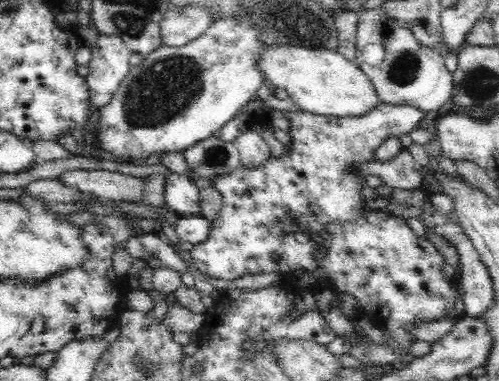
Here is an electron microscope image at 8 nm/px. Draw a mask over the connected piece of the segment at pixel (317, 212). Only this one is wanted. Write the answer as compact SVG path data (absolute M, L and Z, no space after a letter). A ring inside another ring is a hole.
M381 103L380 106L372 112L369 112L366 116L361 117L317 117L305 112L287 112L287 118L290 122L289 135L291 137L291 148L289 151L284 152L284 156L281 159L270 158L265 162L265 165L261 168L253 168L253 170L247 170L242 166L233 170L232 174L225 174L219 179L214 181L211 187L215 188L222 197L222 207L217 215L211 221L211 230L209 230L209 236L205 242L194 245L193 249L186 255L191 266L194 266L205 274L208 278L215 278L215 280L235 280L235 278L241 278L245 274L261 274L261 273L275 273L281 274L282 276L277 281L278 287L282 289L292 289L292 286L297 286L296 290L301 296L306 292L311 291L301 290L301 286L297 285L295 276L291 274L293 270L297 268L305 268L307 271L312 272L315 275L320 275L323 280L329 282L332 288L338 290L338 292L352 294L352 296L360 304L359 314L360 316L369 317L375 324L380 324L385 327L387 333L391 333L391 344L389 348L393 352L404 354L406 346L412 340L411 336L406 333L404 326L410 322L421 322L421 321L436 321L442 315L445 309L450 309L458 304L456 294L450 286L450 284L443 278L441 273L441 266L445 262L443 256L437 251L435 245L433 245L427 238L417 236L413 230L407 225L405 219L393 218L387 212L382 210L366 210L363 209L365 206L364 200L368 196L368 192L364 189L361 177L355 177L353 172L350 172L355 164L359 162L373 162L373 156L375 156L375 150L389 138L399 138L401 134L409 134L413 130L417 129L417 126L425 120L425 114L419 105L411 105L407 103Z

